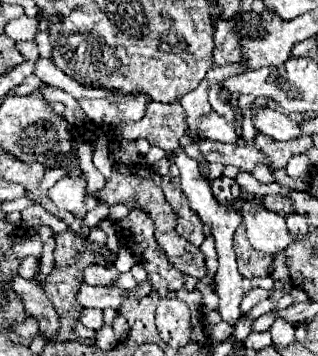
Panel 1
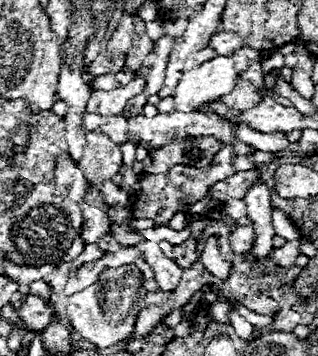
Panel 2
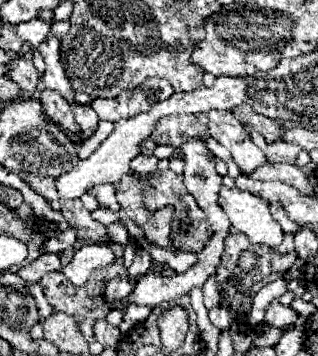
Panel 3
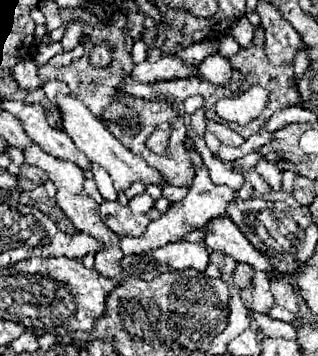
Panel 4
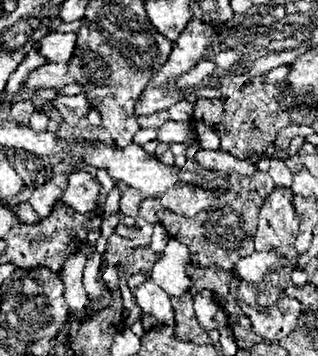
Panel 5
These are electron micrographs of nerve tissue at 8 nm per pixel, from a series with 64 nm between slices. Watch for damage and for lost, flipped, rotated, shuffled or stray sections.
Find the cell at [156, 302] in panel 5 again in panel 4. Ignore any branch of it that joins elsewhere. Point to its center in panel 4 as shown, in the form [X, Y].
[216, 69]

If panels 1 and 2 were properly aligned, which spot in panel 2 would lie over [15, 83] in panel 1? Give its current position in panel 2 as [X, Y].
[54, 311]

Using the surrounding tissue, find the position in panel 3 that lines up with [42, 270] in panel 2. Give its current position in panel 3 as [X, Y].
[54, 65]

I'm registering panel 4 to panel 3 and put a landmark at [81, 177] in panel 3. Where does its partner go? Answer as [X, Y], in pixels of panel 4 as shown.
[235, 196]

